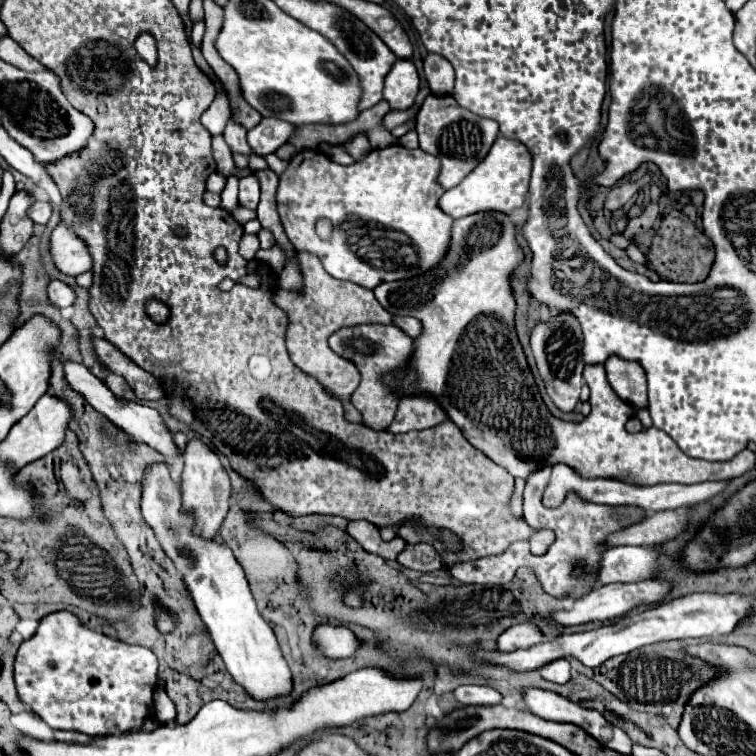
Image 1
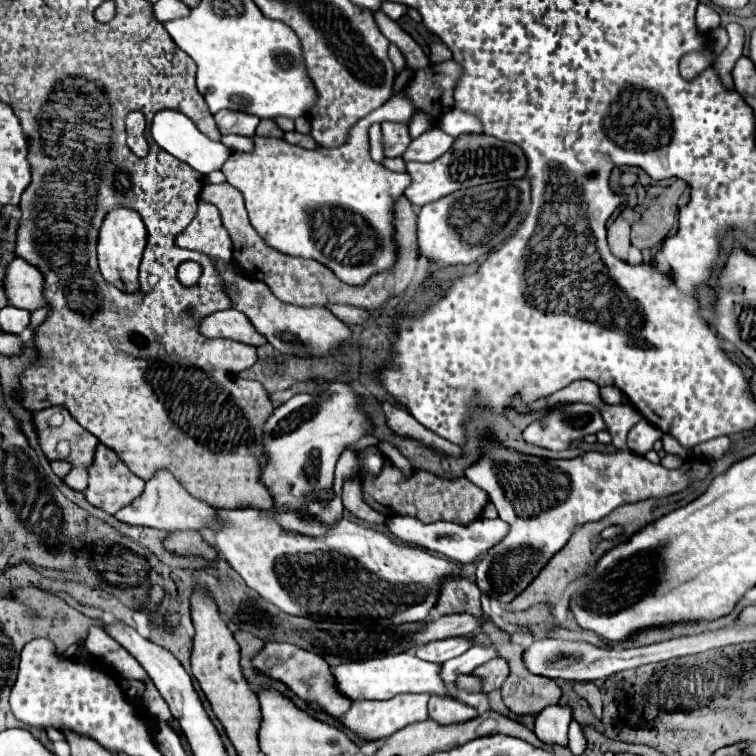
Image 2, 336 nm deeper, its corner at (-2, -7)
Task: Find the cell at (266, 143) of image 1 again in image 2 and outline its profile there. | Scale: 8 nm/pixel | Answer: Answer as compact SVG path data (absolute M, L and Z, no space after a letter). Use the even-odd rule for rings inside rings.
M223 136L221 142L231 150L231 152L253 152L255 148L255 142L253 138L247 138L247 136Z

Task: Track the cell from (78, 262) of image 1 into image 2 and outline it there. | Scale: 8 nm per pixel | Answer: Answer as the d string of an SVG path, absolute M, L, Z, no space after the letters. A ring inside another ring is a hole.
M15 258L9 264L5 274L5 292L13 306L31 312L45 306L47 300L43 286L45 286L45 276L37 266L25 262L23 258Z

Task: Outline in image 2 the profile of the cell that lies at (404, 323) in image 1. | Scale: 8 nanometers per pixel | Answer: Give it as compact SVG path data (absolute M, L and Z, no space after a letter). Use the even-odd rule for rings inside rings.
M333 304L333 306L329 306L329 310L331 310L337 318L341 318L345 324L365 324L365 322L371 318L371 314L369 314L367 310L355 308L355 306Z

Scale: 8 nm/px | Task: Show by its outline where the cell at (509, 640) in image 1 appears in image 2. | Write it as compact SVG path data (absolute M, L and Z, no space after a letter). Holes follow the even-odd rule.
M497 656L493 658L493 662L487 662L485 666L479 666L477 670L473 670L473 674L481 674L485 678L485 692L491 692L495 688L501 688L501 684L509 676L509 662Z

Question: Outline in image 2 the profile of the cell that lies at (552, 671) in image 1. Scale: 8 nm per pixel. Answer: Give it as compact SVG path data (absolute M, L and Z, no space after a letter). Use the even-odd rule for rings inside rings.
M551 704L535 718L535 734L547 744L567 744L567 728L571 722L569 704Z

